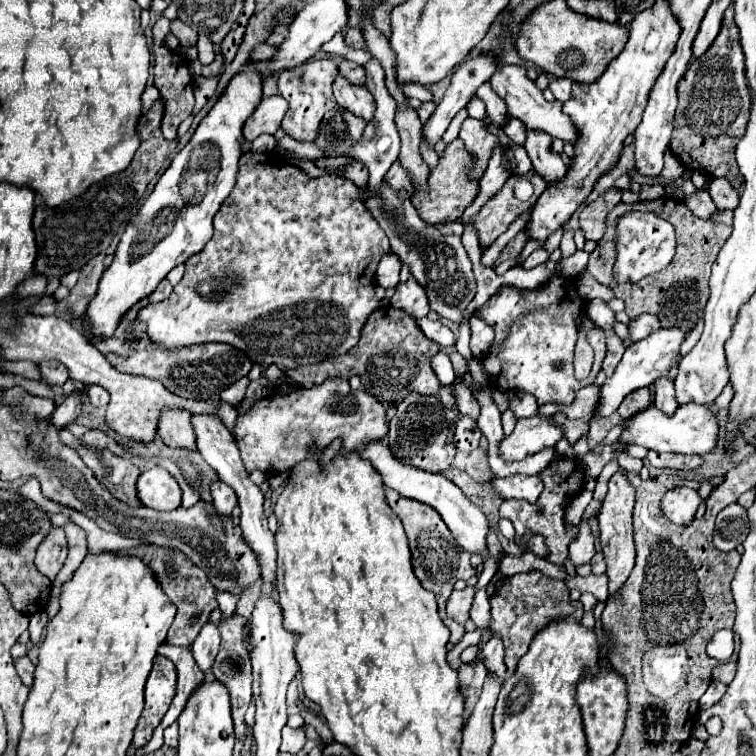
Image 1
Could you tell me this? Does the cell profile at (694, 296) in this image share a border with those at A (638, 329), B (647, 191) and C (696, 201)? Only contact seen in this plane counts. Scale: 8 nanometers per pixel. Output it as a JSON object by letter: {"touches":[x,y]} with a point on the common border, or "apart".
{"A":{"touches":[648,313]},"B":{"touches":[652,200]},"C":{"touches":[693,213]}}

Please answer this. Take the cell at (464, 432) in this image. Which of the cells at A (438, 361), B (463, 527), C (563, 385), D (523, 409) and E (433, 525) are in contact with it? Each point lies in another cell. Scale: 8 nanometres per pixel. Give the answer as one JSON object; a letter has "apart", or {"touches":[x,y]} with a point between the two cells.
{"A":"apart","B":"apart","C":"apart","D":"apart","E":"apart"}

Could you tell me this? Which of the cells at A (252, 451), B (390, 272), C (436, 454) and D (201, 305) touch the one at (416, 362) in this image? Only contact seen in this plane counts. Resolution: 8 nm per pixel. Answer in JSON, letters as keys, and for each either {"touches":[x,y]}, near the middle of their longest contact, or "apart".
{"A":{"touches":[324,381]},"B":"apart","C":{"touches":[417,393]},"D":{"touches":[343,353]}}

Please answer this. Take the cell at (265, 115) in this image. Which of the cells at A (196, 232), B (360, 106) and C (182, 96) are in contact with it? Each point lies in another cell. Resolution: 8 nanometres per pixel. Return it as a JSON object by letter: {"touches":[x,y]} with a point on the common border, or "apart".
{"A":{"touches":[246,120]},"B":"apart","C":"apart"}

